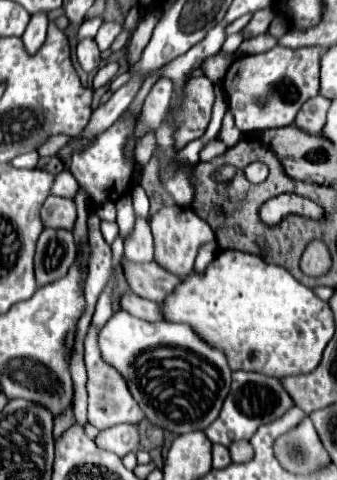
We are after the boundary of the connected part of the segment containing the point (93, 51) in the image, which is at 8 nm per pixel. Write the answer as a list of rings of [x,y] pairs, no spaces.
[[[84,40],[84,44],[78,44],[78,64],[84,72],[94,72],[100,68],[100,50],[96,48],[94,40]]]

